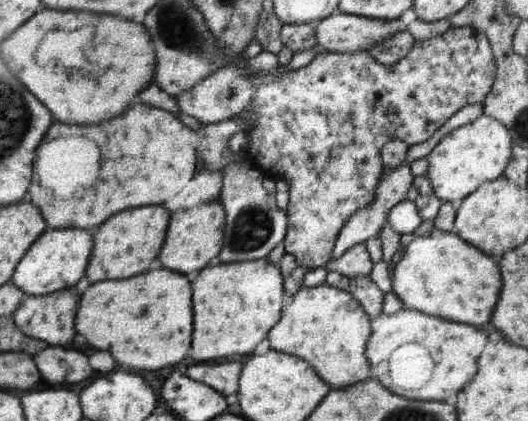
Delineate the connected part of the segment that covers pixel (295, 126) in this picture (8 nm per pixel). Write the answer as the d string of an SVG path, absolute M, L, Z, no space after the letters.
M451 26L446 32L431 39L414 40L412 50L391 65L384 66L380 64L366 51L350 53L320 50L314 55L314 58L310 59L306 64L296 67L296 69L284 69L282 72L278 68L270 69L270 71L264 71L264 73L254 77L254 82L258 86L253 102L248 104L248 107L236 117L236 120L239 119L246 124L245 132L248 134L246 159L248 162L262 171L265 178L284 180L288 184L287 228L282 240L284 252L295 257L295 260L304 267L324 267L326 263L330 262L330 251L332 251L340 228L349 218L348 216L354 214L358 208L370 206L374 202L374 188L376 188L376 184L380 180L380 174L382 174L384 167L379 156L382 145L392 139L402 140L409 145L420 144L424 140L428 140L459 108L466 105L481 104L490 91L494 80L494 57L490 52L486 36L480 30L466 26Z

